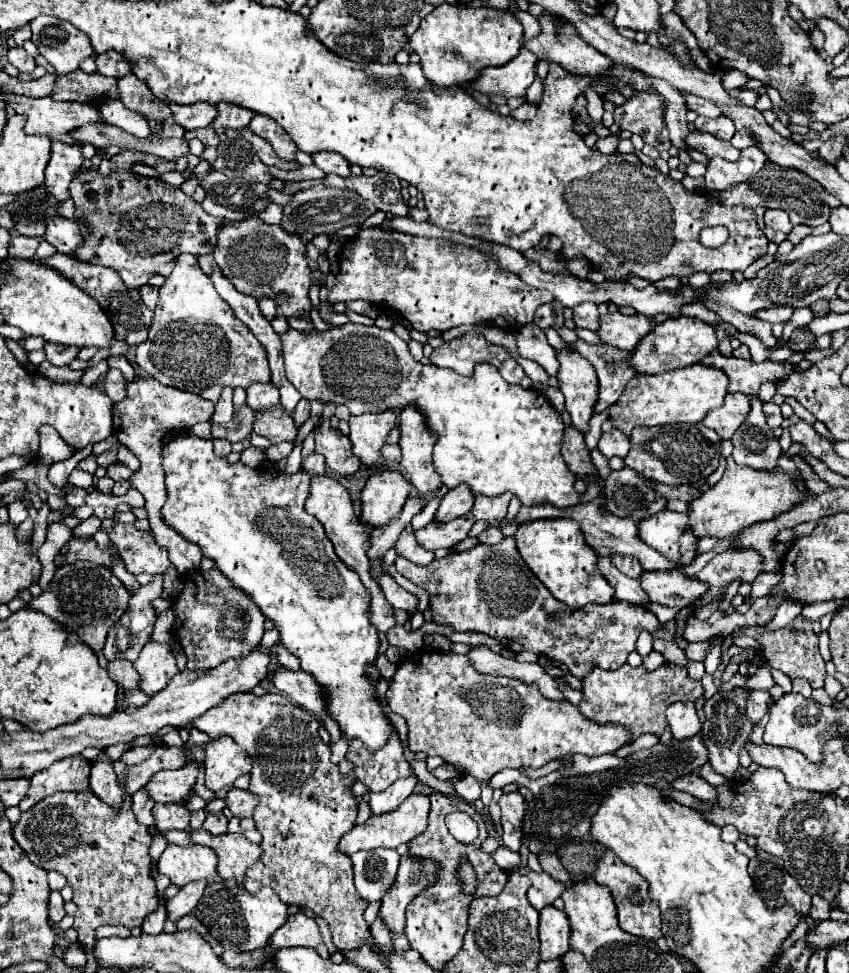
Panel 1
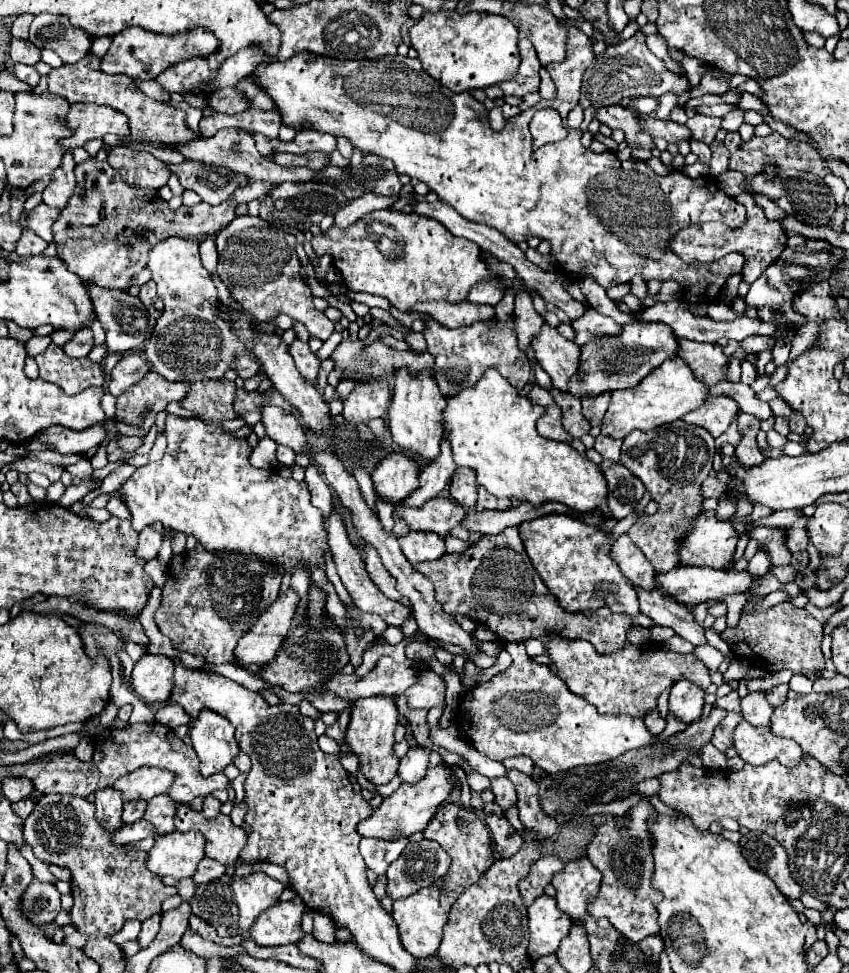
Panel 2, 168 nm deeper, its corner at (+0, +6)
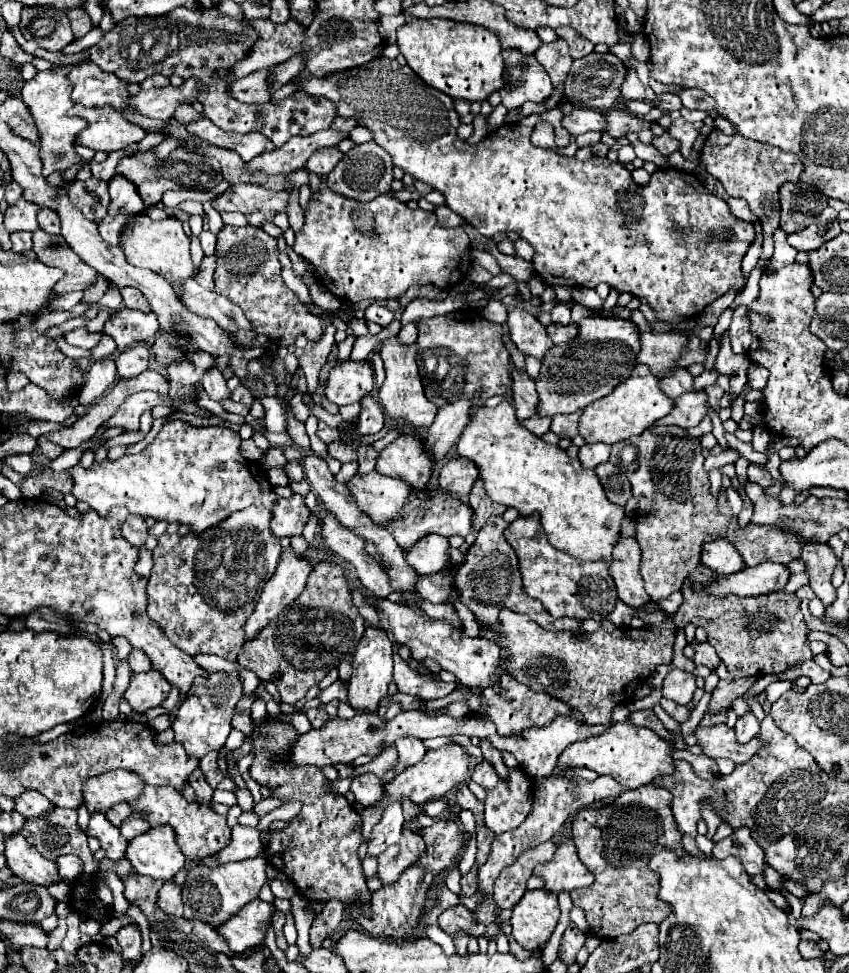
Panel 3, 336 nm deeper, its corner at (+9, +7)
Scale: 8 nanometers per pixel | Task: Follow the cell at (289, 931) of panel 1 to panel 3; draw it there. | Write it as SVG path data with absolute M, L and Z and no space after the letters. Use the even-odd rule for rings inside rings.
M255 898L253 902L245 904L237 914L233 914L229 920L225 920L221 926L217 926L215 930L227 942L231 952L241 954L247 948L263 944L265 928L273 912L275 912L273 904Z

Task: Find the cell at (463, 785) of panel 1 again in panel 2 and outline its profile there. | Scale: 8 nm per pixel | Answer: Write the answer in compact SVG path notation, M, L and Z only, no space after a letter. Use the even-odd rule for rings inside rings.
M420 747L410 749L406 757L402 757L400 769L398 769L398 777L402 779L402 783L408 783L408 785L418 783L426 775L428 757L430 757L428 749L420 749Z

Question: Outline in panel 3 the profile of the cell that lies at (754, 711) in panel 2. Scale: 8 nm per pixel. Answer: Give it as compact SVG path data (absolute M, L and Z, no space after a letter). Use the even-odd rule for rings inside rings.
M747 714L743 718L737 720L737 726L735 726L735 734L737 734L737 742L739 744L747 744L749 738L753 738L759 730L759 720L753 716L753 714Z

